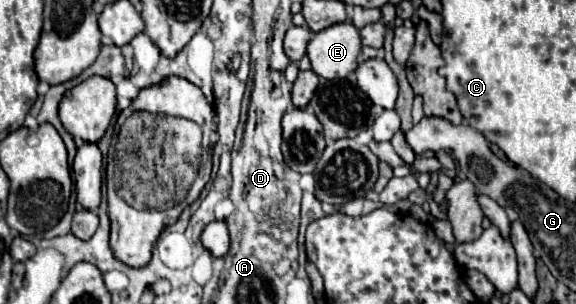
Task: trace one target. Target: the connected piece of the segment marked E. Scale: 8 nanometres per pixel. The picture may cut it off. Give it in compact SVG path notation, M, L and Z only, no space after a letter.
M352 23L318 31L308 43L312 71L324 79L344 79L358 67L360 47L360 35Z

